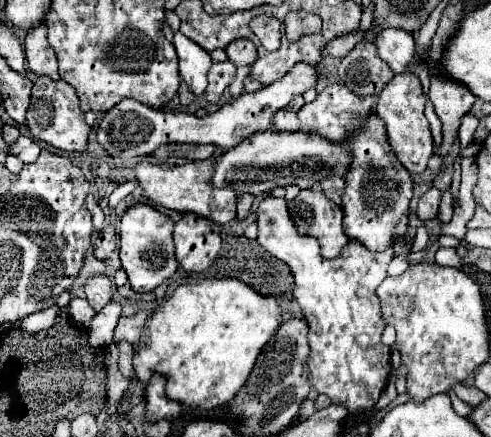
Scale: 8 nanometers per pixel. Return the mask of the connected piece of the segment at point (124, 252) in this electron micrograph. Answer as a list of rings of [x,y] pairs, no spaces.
[[[138,203],[124,213],[120,227],[120,261],[134,291],[154,291],[160,283],[164,283],[176,273],[178,263],[174,257],[172,231],[174,221],[168,215],[152,209],[150,205]]]

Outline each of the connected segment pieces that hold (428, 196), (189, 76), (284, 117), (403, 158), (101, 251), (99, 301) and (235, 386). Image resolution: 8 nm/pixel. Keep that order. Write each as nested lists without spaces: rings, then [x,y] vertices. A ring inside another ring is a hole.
[[[432,187],[428,193],[424,193],[420,197],[420,203],[418,203],[418,209],[416,209],[416,215],[422,219],[422,221],[428,221],[428,219],[434,219],[438,215],[438,205],[440,205],[440,189]]]
[[[174,33],[174,47],[178,51],[180,75],[184,83],[196,97],[202,97],[208,87],[208,69],[212,67],[208,51],[198,47],[198,43],[190,41],[182,33]]]
[[[294,97],[294,101],[290,101],[288,107],[280,109],[276,115],[274,115],[274,125],[280,129],[280,131],[296,131],[298,129],[298,109],[304,105],[304,99],[302,97]]]
[[[404,71],[400,75],[394,75],[394,79],[378,95],[378,103],[376,103],[376,115],[386,123],[388,143],[390,143],[392,151],[396,153],[398,161],[410,173],[426,171],[428,159],[434,153],[430,125],[428,125],[428,119],[424,117],[424,103],[426,103],[426,99],[422,95],[422,85],[412,71]]]
[[[114,229],[100,231],[100,235],[98,235],[96,243],[94,243],[94,257],[96,259],[108,259],[116,249],[116,241],[118,241],[118,237],[116,237]]]
[[[104,275],[92,277],[86,283],[86,295],[88,295],[88,301],[90,301],[92,309],[96,313],[100,313],[104,309],[104,305],[108,305],[112,301],[112,283],[110,283],[110,279],[104,277]]]
[[[210,279],[180,285],[146,321],[140,349],[136,349],[136,375],[146,385],[152,371],[168,375],[174,401],[192,409],[226,407],[246,385],[258,355],[282,325],[276,295],[262,295],[244,281]]]

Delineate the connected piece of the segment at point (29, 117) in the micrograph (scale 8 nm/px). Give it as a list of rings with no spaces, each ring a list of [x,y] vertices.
[[[50,77],[36,79],[32,87],[32,95],[30,95],[30,105],[26,111],[26,125],[36,139],[46,141],[52,147],[58,147],[64,151],[84,151],[86,149],[90,125],[86,125],[84,121],[74,87],[66,83],[64,79],[58,79],[58,81]]]

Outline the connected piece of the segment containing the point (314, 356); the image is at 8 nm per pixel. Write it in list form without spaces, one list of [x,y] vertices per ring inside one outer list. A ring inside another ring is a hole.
[[[266,197],[266,201],[260,201],[258,205],[258,243],[274,257],[282,259],[290,265],[294,273],[294,297],[300,303],[306,321],[310,323],[310,381],[312,387],[318,393],[324,393],[330,397],[334,405],[342,405],[348,409],[348,413],[368,411],[378,401],[380,393],[384,391],[388,377],[392,373],[390,365],[390,347],[382,345],[380,335],[384,331],[384,321],[380,315],[380,305],[376,297],[376,287],[386,279],[386,269],[396,253],[396,243],[388,245],[386,251],[368,251],[358,241],[348,241],[346,249],[336,259],[324,259],[320,255],[320,245],[314,237],[306,237],[296,233],[294,223],[290,221],[288,207],[284,199]]]

